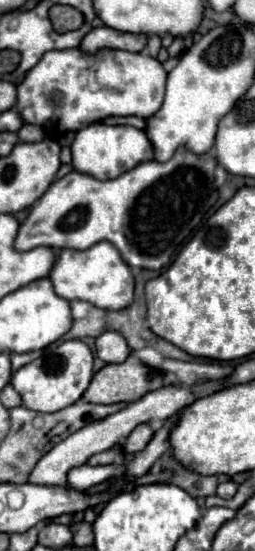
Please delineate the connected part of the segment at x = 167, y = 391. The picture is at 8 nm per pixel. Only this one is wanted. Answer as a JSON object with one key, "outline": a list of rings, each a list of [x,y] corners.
{"outline":[[[212,380],[212,382],[204,382],[204,384],[198,384],[194,388],[184,388],[180,384],[170,384],[170,386],[164,386],[160,390],[154,390],[146,396],[142,396],[138,402],[132,402],[128,404],[124,410],[116,412],[116,414],[110,414],[108,418],[104,420],[98,420],[98,422],[92,422],[92,424],[86,424],[82,430],[70,434],[68,438],[64,438],[62,442],[58,442],[56,446],[52,446],[52,450],[48,450],[40,460],[38,464],[34,466],[34,470],[30,472],[28,476],[28,482],[30,484],[42,484],[42,486],[63,486],[68,487],[66,474],[72,470],[72,468],[78,468],[82,464],[88,462],[90,456],[98,454],[98,452],[104,452],[112,446],[116,446],[122,438],[126,438],[138,424],[146,422],[150,424],[154,430],[158,430],[162,426],[164,420],[168,420],[172,414],[176,414],[178,410],[190,406],[194,400],[198,400],[200,396],[208,396],[208,394],[214,394],[218,390],[224,388],[224,382],[222,380]]]}

